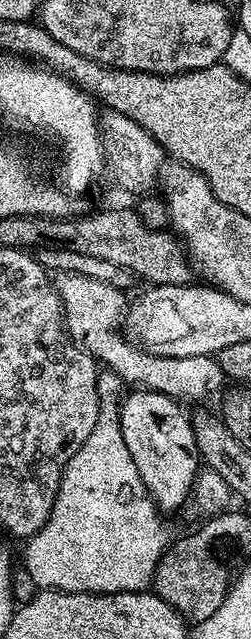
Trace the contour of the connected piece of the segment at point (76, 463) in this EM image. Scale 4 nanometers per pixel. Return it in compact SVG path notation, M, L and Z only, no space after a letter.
M107 379L99 382L99 414L97 415L97 423L93 423L93 431L89 431L89 439L85 443L81 443L81 447L77 451L77 455L73 455L73 459L69 459L69 463L63 472L63 478L59 484L59 494L53 503L53 511L49 511L49 519L45 523L45 527L41 527L41 531L37 531L26 542L27 550L23 553L22 568L32 576L32 581L40 590L44 589L60 589L66 593L141 593L144 592L154 582L155 568L159 566L159 560L163 558L167 551L168 544L173 539L171 529L166 525L164 514L158 505L147 494L145 483L141 483L141 475L137 471L137 467L133 467L133 459L129 455L129 447L125 447L125 439L121 435L121 427L119 426L119 407L121 401L121 393L111 389L111 385Z

